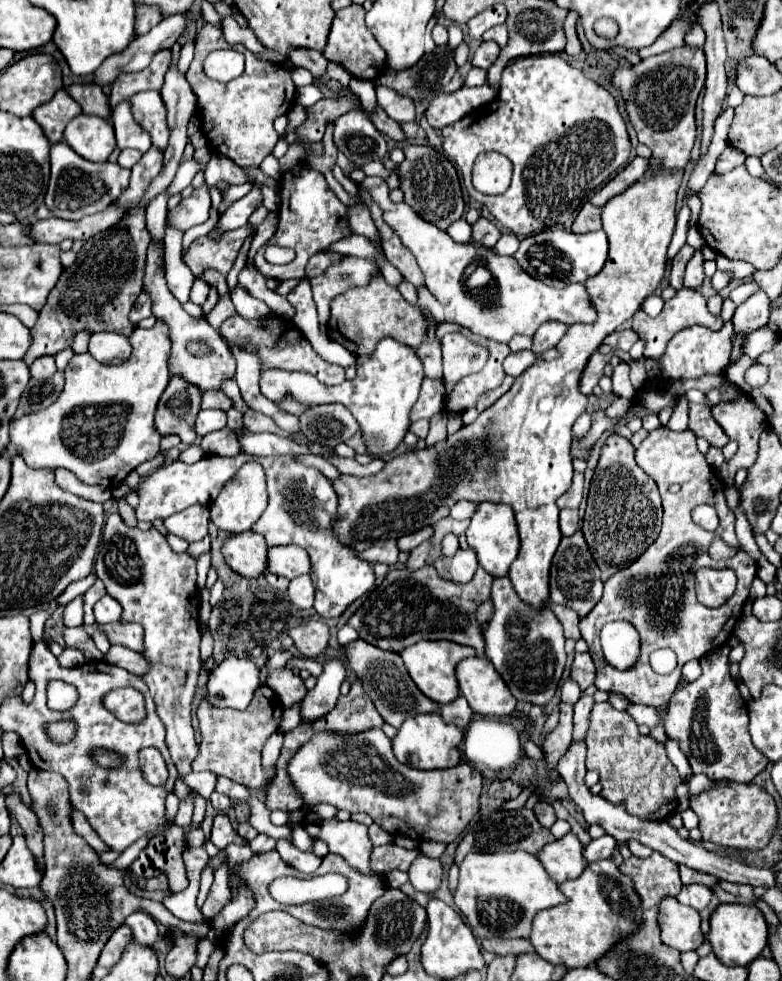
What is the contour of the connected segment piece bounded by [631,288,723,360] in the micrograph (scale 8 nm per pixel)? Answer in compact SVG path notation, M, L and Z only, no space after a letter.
M683 288L683 290L679 290L671 300L665 302L665 308L663 308L663 312L661 312L659 316L651 318L651 316L647 316L643 310L635 312L635 316L631 318L631 328L633 328L633 330L637 332L637 336L645 342L645 352L643 352L643 356L645 356L645 358L659 360L659 358L665 354L669 340L671 340L679 330L689 328L689 326L695 326L695 324L705 326L705 328L709 328L709 330L719 330L719 328L723 326L723 320L721 320L721 324L719 324L719 320L721 320L719 316L715 316L715 314L709 312L707 300L703 298L701 292Z

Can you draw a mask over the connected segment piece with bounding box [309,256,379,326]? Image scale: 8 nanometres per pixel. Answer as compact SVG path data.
M345 256L341 264L327 268L325 274L311 278L311 288L313 288L313 300L317 304L317 314L319 314L319 324L325 326L329 320L329 304L331 300L345 292L351 286L363 286L367 284L369 276L379 272L379 268L363 258L357 256Z

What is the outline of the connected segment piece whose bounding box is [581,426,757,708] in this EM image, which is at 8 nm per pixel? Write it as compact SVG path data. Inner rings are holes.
M659 426L651 430L649 436L641 442L641 446L635 452L635 460L659 486L663 500L663 526L659 538L639 560L635 560L629 568L619 570L605 582L603 598L585 618L581 618L581 638L589 644L589 654L597 666L595 686L599 690L615 692L625 696L629 702L657 708L669 702L671 696L675 694L677 682L681 678L681 668L685 662L699 660L711 650L719 648L733 634L737 622L741 620L743 606L749 598L749 588L757 574L757 562L741 548L735 536L735 514L725 504L723 484L715 476L715 470L705 462L705 456L697 450L693 432L689 430L673 432L667 426ZM699 504L709 504L717 508L719 526L715 532L707 532L705 528L701 528L691 520L691 510ZM715 534L721 536L733 548L737 548L737 554L731 560L715 562L709 558L707 548ZM703 566L729 568L737 574L735 594L719 608L707 608L697 600L695 572ZM619 618L629 620L641 636L643 654L639 658L639 664L627 672L619 672L605 662L599 642L601 628L607 622ZM657 638L659 648L671 648L677 654L677 668L667 676L653 672L649 664L649 654L657 650Z

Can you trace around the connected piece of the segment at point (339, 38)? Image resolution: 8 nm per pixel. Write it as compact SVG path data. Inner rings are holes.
M351 4L347 8L341 8L335 14L335 18L333 18L333 24L331 24L331 30L329 30L329 36L327 36L327 46L323 50L323 56L329 62L337 62L337 64L345 66L355 78L373 80L375 76L379 76L379 72L385 70L385 52L377 44L373 34L367 30L363 18L365 18L365 10L359 4Z

